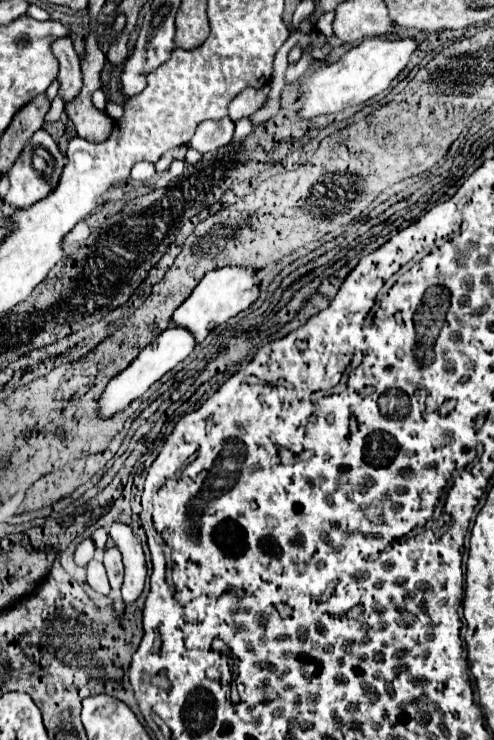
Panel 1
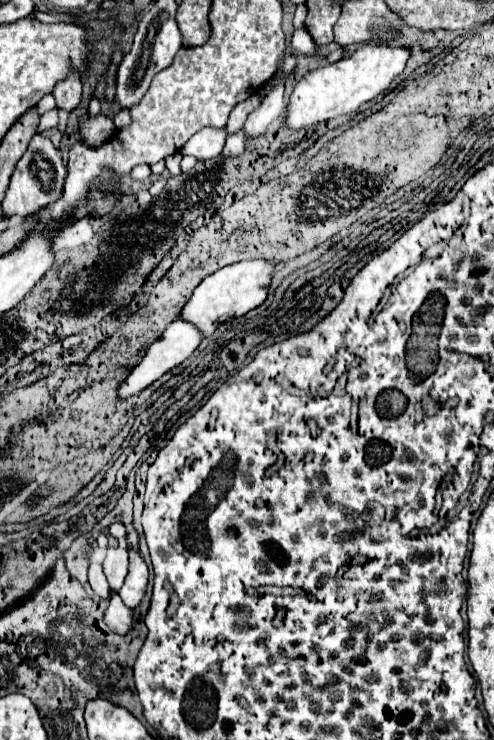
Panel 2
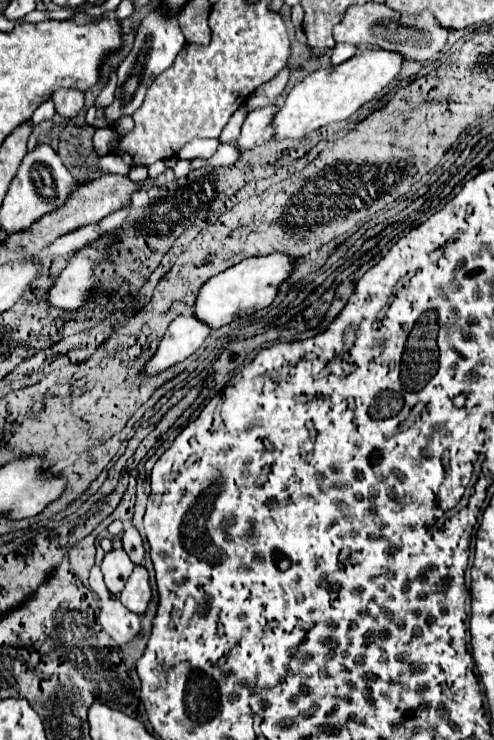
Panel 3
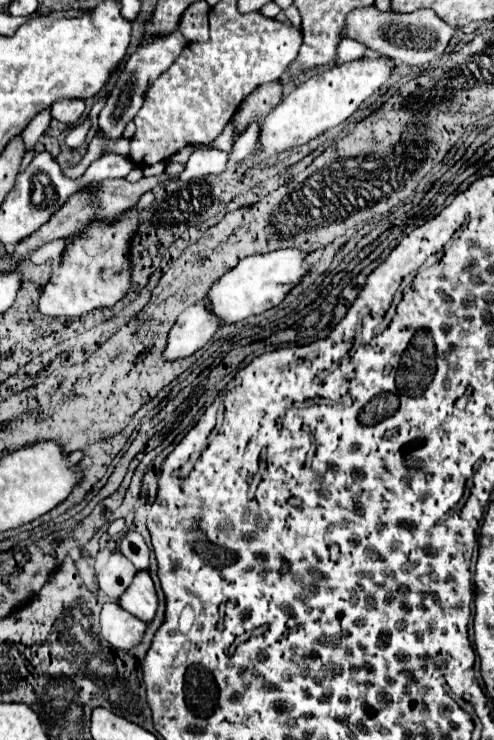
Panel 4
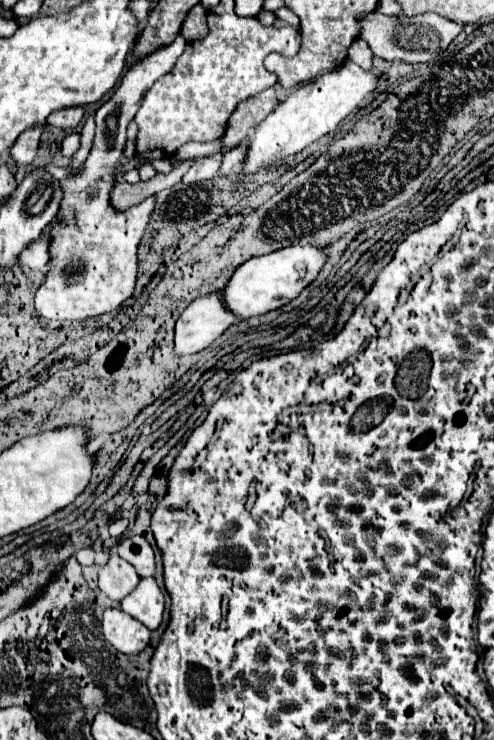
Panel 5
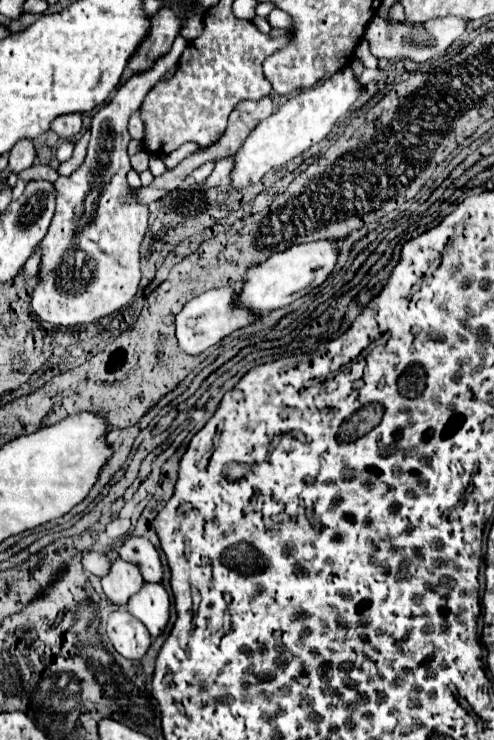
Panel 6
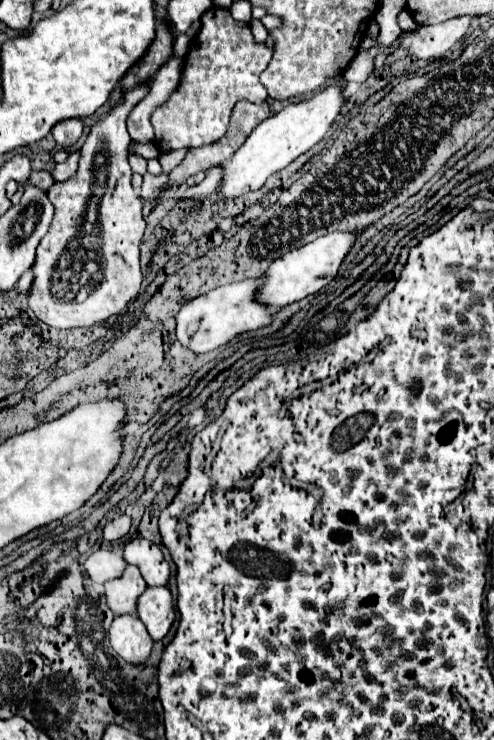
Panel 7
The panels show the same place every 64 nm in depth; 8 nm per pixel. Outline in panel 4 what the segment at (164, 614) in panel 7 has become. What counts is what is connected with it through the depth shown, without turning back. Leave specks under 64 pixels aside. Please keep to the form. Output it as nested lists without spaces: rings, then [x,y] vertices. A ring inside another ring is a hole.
[[[136,572],[132,584],[126,588],[126,592],[120,596],[120,606],[140,618],[142,622],[150,622],[156,614],[158,606],[158,596],[152,584],[152,578],[148,572]]]

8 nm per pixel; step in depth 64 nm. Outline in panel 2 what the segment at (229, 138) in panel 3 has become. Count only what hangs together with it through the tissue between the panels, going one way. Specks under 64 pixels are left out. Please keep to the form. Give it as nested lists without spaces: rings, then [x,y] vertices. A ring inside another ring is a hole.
[[[258,92],[250,94],[246,100],[242,100],[240,104],[236,104],[236,106],[232,108],[230,118],[228,118],[228,124],[226,124],[228,134],[232,134],[232,132],[240,130],[240,128],[244,126],[246,118],[248,118],[248,114],[250,114],[250,112],[254,112],[254,110],[256,110],[260,104],[262,104],[262,98],[258,96]]]

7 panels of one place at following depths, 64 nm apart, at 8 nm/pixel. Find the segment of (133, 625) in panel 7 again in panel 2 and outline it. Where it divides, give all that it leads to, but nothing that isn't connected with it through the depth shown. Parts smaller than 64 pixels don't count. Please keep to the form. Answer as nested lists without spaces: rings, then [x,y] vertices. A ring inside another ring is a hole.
[[[116,592],[110,596],[110,604],[106,610],[106,624],[118,634],[126,634],[132,624],[132,610],[120,600]]]

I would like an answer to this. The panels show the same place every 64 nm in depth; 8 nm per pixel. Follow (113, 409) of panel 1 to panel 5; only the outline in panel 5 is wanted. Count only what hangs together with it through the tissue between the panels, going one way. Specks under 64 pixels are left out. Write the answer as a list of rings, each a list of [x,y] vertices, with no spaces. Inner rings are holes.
[[[220,294],[196,298],[176,322],[174,354],[186,356],[208,348],[234,320],[236,316],[220,304]]]

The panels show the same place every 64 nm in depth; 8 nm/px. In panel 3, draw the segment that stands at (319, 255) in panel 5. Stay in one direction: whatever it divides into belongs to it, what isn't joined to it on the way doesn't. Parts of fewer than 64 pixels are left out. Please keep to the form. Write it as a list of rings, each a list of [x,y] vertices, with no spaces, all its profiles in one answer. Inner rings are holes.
[[[270,254],[270,256],[260,256],[260,258],[246,258],[230,268],[226,268],[224,272],[208,278],[204,282],[204,286],[200,288],[196,302],[192,306],[194,316],[204,322],[208,328],[216,330],[240,316],[248,316],[254,314],[262,308],[266,308],[274,296],[276,296],[276,288],[278,284],[288,278],[290,270],[294,266],[294,258],[284,256],[284,254]]]

